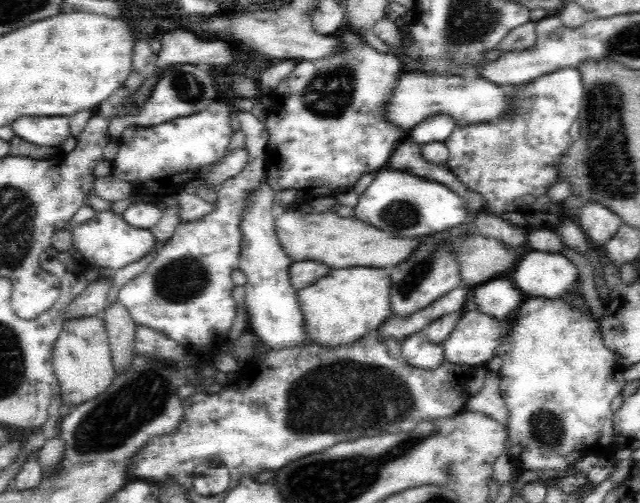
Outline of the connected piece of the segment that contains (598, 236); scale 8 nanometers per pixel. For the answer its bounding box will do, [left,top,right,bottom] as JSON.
[577,203,624,248]

